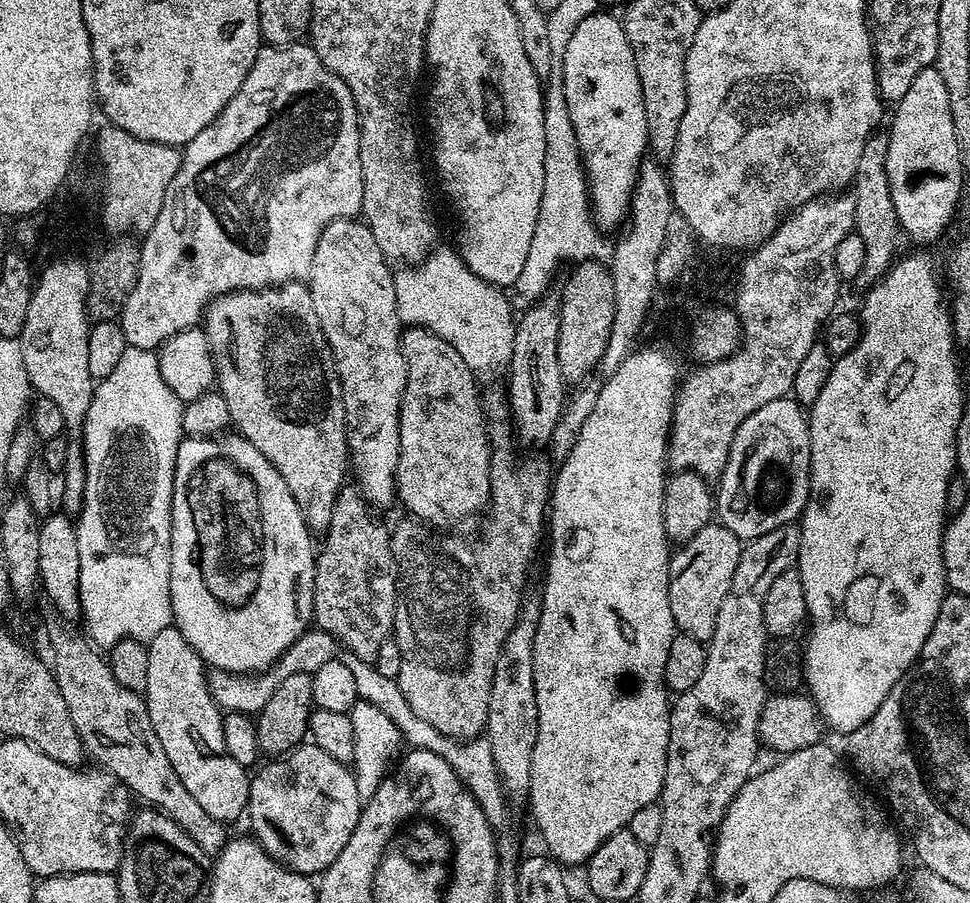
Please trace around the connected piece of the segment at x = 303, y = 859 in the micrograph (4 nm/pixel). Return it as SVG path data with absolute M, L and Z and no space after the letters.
M312 742L295 747L283 758L271 762L273 764L266 765L257 776L253 775L248 785L246 817L252 823L251 835L272 857L293 871L307 876L314 875L314 872L323 873L341 853L346 842L350 842L350 834L354 834L354 826L360 821L362 801L356 777L349 765L339 764L326 754L326 750Z

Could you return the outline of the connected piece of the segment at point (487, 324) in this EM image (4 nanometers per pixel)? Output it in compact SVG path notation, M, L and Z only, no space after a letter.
M440 256L440 260L432 260L432 264L426 262L426 265L428 268L424 268L424 272L404 272L404 276L400 276L400 300L396 303L396 313L400 315L401 325L428 328L446 338L446 342L450 342L450 346L462 354L466 366L473 373L481 374L499 364L507 365L512 353L514 320L508 317L508 304L503 300L503 295L499 291L484 292L480 284L472 284L472 288L468 288L468 296L460 296L460 300L456 300L456 260L452 260L452 256L444 260L444 256Z

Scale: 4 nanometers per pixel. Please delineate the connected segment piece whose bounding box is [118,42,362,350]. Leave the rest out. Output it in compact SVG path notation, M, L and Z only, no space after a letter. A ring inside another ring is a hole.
M297 42L289 44L288 47L261 47L260 51L256 53L254 62L250 66L242 86L236 91L234 98L230 98L228 105L221 110L220 117L210 126L206 126L206 130L202 130L202 134L198 134L183 149L180 158L180 169L178 174L174 174L174 182L170 182L170 186L166 190L166 198L162 202L162 210L154 222L151 233L143 237L140 249L138 282L134 286L130 298L126 298L126 306L121 310L118 317L119 326L126 334L128 346L130 348L146 348L149 350L159 349L172 336L186 331L188 328L197 327L201 323L205 308L217 296L225 296L228 292L247 292L258 288L271 288L281 284L307 281L312 271L312 259L314 258L314 250L318 246L318 238L322 238L326 226L334 223L336 220L359 217L361 215L361 206L360 119L356 113L356 103L346 86L346 82L342 82L342 78L338 78L338 74L331 72L307 43ZM190 176L192 176L192 184L194 184L190 188L196 192L196 196L202 202L202 206L208 206L210 210L216 210L214 218L222 220L222 226L226 228L228 236L236 242L236 246L246 250L246 254L252 260L260 260L260 262L254 262L254 266L258 266L258 268L250 266L250 268L242 270L242 274L228 274L228 270L206 268L206 248L190 248L190 230L188 230L188 184L190 184Z

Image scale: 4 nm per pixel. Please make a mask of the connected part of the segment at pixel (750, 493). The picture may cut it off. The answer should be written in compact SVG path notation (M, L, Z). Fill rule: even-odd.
M785 398L770 402L766 406L759 408L754 414L750 414L750 418L746 418L746 422L742 422L742 426L738 428L738 434L734 436L734 442L730 446L728 461L724 467L724 472L719 478L718 487L720 487L720 492L718 488L714 496L716 501L715 515L718 517L719 523L728 528L742 542L762 538L762 534L770 534L770 530L778 530L778 526L786 526L787 524L799 521L805 515L808 507L808 489L812 487L812 451L810 450L808 416L805 409L795 399Z

